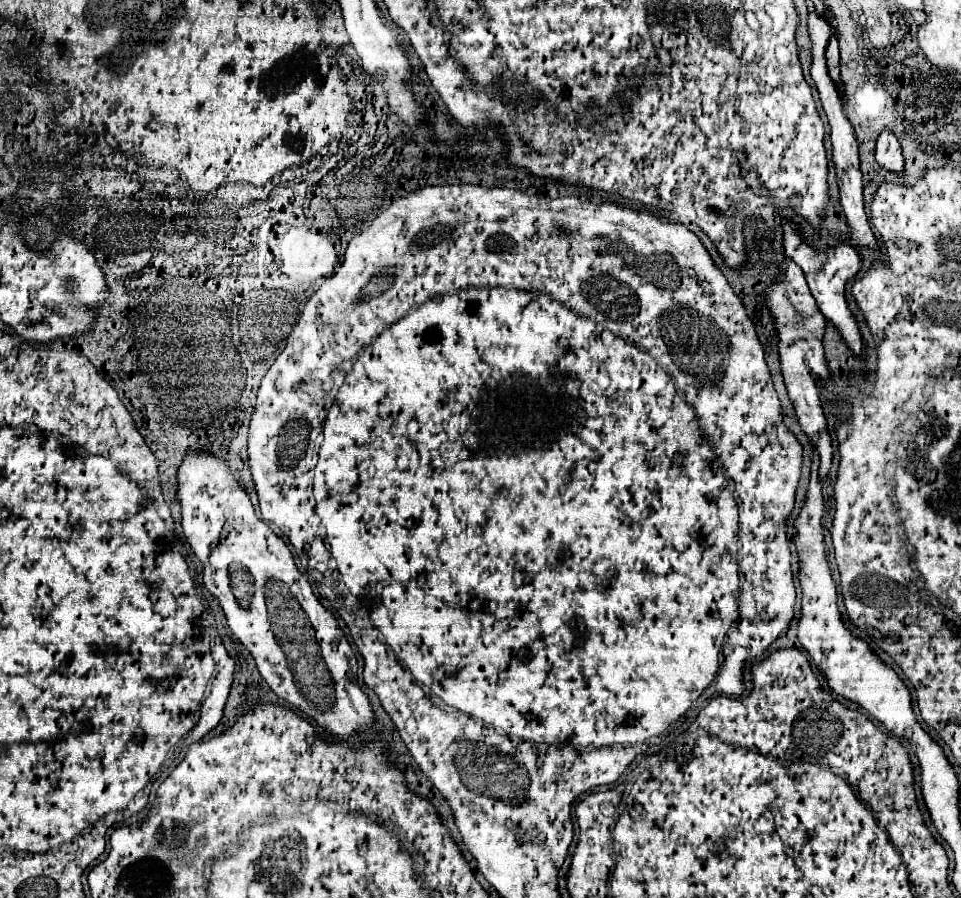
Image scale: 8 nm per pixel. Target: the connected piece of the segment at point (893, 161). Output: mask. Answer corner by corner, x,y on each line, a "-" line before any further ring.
884,129
876,139
876,161
892,173
900,175
904,171
902,149
896,135
890,129

